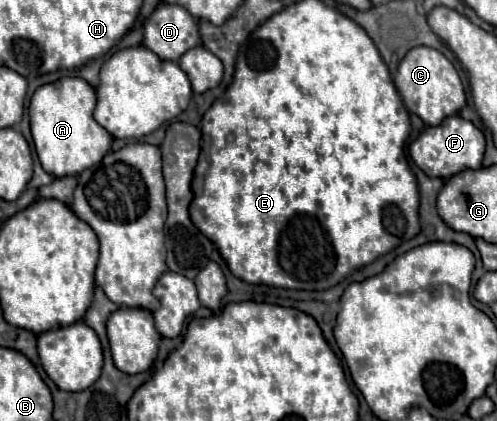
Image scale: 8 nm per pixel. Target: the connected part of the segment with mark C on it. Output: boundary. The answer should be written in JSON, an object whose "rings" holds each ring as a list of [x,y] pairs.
{"rings":[[[428,46],[412,48],[404,56],[404,60],[400,62],[398,72],[394,76],[394,84],[396,84],[396,90],[400,92],[406,108],[412,114],[418,114],[428,126],[438,126],[438,122],[442,122],[444,118],[458,114],[466,102],[464,86],[460,82],[456,68],[452,66],[452,62],[444,54],[440,54],[438,50],[428,48]]]}

